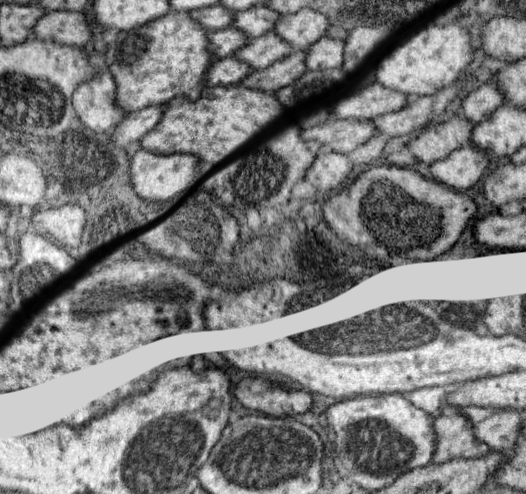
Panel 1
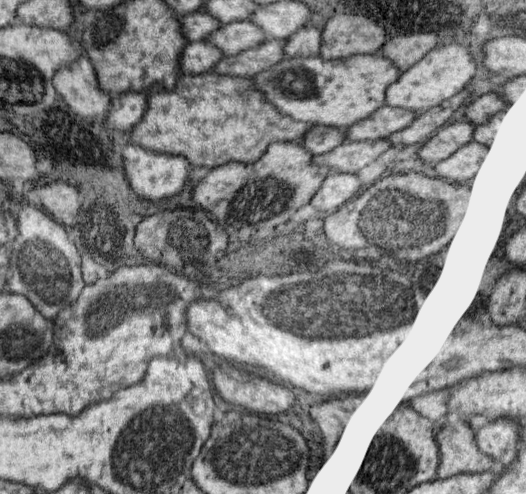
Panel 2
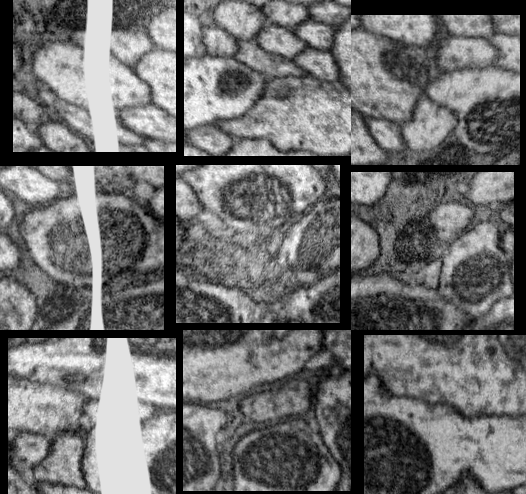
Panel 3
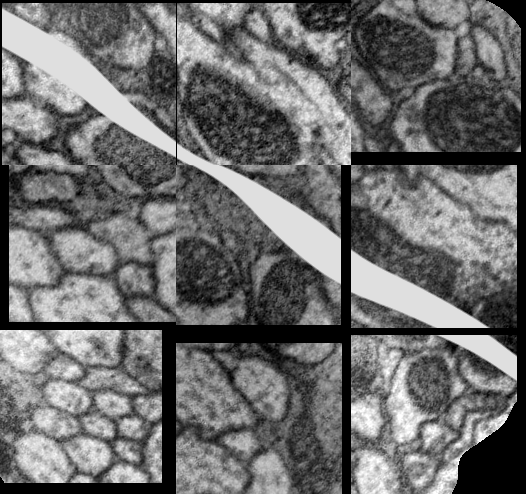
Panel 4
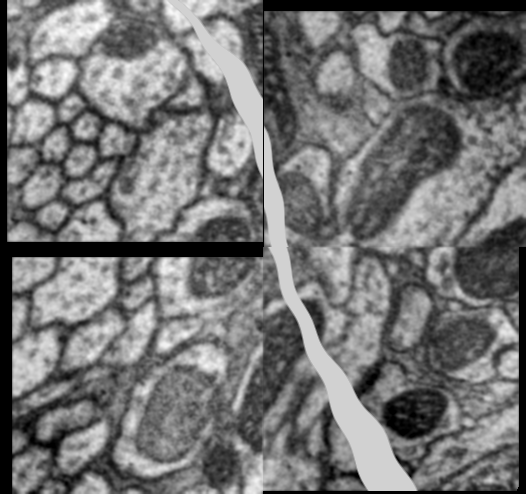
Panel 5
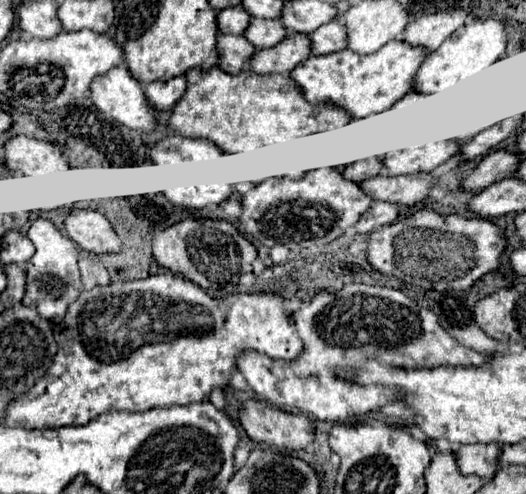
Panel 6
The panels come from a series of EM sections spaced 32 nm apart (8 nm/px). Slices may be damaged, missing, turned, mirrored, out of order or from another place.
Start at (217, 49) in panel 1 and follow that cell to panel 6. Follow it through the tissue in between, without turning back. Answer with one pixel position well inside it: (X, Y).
(233, 21)

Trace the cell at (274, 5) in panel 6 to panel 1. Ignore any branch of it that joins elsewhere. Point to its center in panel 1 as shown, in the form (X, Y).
(260, 20)

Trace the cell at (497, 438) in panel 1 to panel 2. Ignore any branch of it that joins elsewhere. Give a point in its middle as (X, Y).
(501, 439)

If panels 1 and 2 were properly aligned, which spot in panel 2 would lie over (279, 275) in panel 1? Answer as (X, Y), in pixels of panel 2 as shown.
(259, 273)

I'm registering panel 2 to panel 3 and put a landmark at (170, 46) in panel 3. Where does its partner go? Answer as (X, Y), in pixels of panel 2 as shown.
(366, 50)

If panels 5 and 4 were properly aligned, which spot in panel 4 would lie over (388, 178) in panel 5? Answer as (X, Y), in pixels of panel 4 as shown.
(389, 257)

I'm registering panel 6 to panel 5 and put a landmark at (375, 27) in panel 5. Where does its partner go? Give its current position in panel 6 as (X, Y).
(30, 240)

